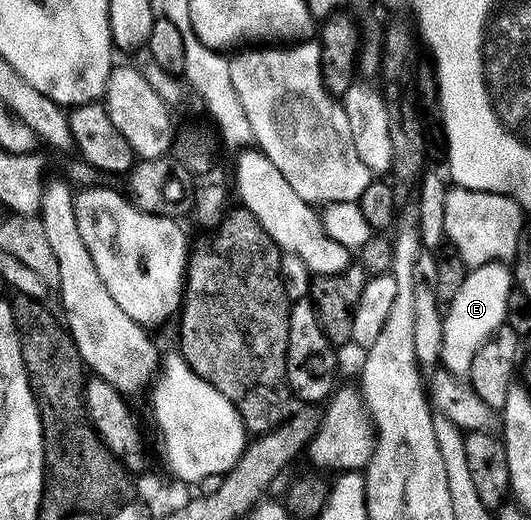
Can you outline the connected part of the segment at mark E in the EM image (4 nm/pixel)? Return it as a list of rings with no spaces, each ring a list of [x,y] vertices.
[[[507,262],[473,267],[465,274],[462,289],[458,289],[454,301],[447,304],[444,311],[440,363],[445,370],[457,377],[467,376],[471,372],[474,353],[478,353],[481,345],[497,329],[505,326],[506,305],[513,290],[514,280]]]

